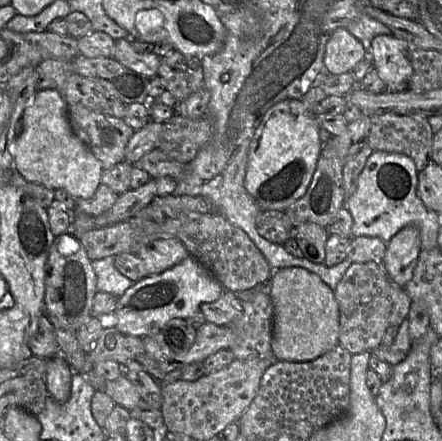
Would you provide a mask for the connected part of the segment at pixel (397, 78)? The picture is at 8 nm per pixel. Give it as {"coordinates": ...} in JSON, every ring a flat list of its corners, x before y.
{"coordinates":[[378,35,372,40,373,68,389,92,407,89,413,74,408,44,405,40,390,35]]}

